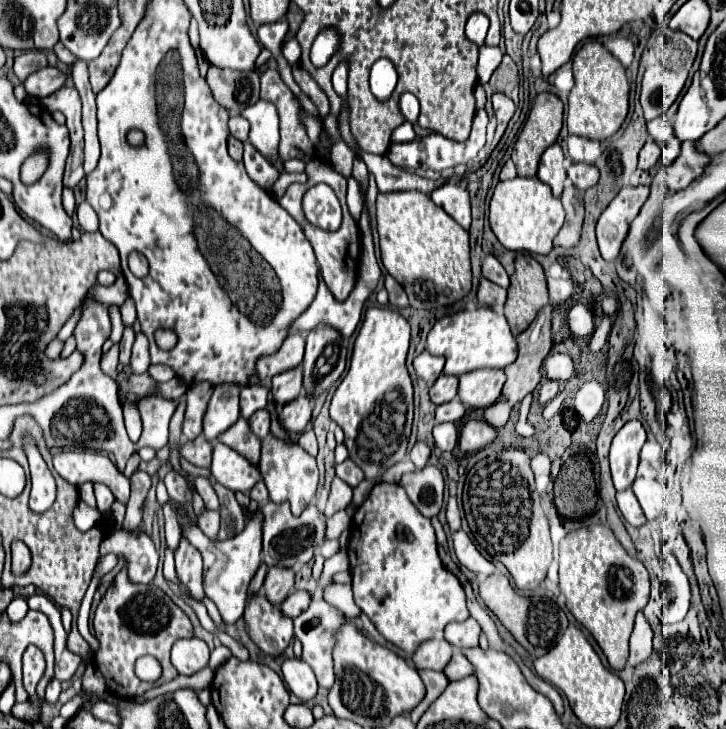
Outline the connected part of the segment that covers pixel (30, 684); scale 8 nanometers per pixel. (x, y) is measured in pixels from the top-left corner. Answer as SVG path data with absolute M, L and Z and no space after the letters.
M28 646L22 656L22 670L24 670L24 688L26 692L36 693L38 680L44 674L44 656L36 646Z

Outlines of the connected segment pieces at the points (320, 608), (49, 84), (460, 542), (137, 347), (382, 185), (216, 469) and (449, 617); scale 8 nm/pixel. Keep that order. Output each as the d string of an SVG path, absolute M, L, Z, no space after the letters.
M312 600L312 604L308 606L306 612L302 612L296 620L294 620L294 628L296 628L296 638L302 642L304 650L302 650L302 660L314 670L320 688L332 688L334 684L334 668L332 668L332 648L334 648L334 632L340 624L344 624L348 618L334 608L332 604L324 602L324 600Z
M46 66L34 74L30 74L26 80L24 80L24 88L26 88L26 94L28 96L36 96L36 98L46 98L50 96L52 92L56 92L58 88L64 86L64 74L58 70L58 68L52 68L52 66Z
M458 530L452 534L452 540L454 540L454 552L456 552L456 558L462 566L466 566L470 572L478 574L478 576L488 576L494 572L494 564L488 562L478 550L476 546L472 544L472 540L466 536L466 532Z
M142 332L136 334L136 342L132 348L132 372L134 374L144 374L150 366L150 356L148 356L148 340Z
M360 152L360 158L366 162L368 172L374 174L380 192L418 190L418 192L430 194L434 188L438 188L438 180L428 180L428 178L416 176L416 174L404 172L402 168L394 166L386 156L376 156L376 154Z
M214 442L210 474L218 484L244 494L248 494L250 488L260 480L258 468L252 468L252 464L244 460L244 456L236 454L222 442Z
M376 484L352 520L352 536L348 544L350 572L354 584L354 602L366 614L376 630L396 648L412 654L424 640L438 638L448 622L468 618L466 594L458 578L448 572L436 550L436 536L430 520L418 512L398 484Z

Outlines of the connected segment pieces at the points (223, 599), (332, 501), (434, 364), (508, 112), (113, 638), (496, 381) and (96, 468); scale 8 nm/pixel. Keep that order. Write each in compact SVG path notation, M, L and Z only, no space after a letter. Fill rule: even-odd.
M260 514L256 516L256 520L250 520L246 524L246 528L224 542L214 542L208 536L204 536L196 524L190 524L184 518L184 526L182 526L184 536L188 536L190 544L194 544L204 558L204 592L206 596L216 604L222 620L226 624L234 624L242 614L244 614L244 606L246 606L246 590L250 580L254 578L260 562L262 562L262 552L260 552Z
M340 478L332 480L332 488L330 488L330 496L324 508L324 516L332 516L338 510L344 510L352 500L352 488L348 484L344 484Z
M424 350L422 354L418 354L414 358L414 370L418 374L418 378L422 378L428 386L436 382L436 378L442 374L444 368L444 356L432 356L428 350Z
M494 94L492 96L492 102L494 102L494 112L496 112L496 118L498 118L498 126L496 126L496 142L502 138L512 114L514 114L514 102L506 96L506 94Z
M126 568L118 572L112 588L106 590L94 614L94 636L100 646L94 652L94 664L106 680L108 694L118 698L136 698L148 688L162 686L178 676L178 670L170 664L170 648L178 638L192 638L192 624L188 616L154 584L142 586L128 580ZM140 654L154 656L162 666L162 676L152 682L142 682L134 674L134 662Z
M472 370L460 376L458 398L468 408L488 408L492 406L504 386L504 370Z
M91 450L62 451L52 456L54 470L74 486L84 482L102 482L120 502L128 502L130 482L116 470L108 456Z

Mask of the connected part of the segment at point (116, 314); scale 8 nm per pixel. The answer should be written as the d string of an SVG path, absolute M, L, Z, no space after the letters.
M112 306L112 336L110 336L110 340L114 344L118 344L122 338L122 332L124 332L124 324L120 320L120 310L118 310L118 306Z

